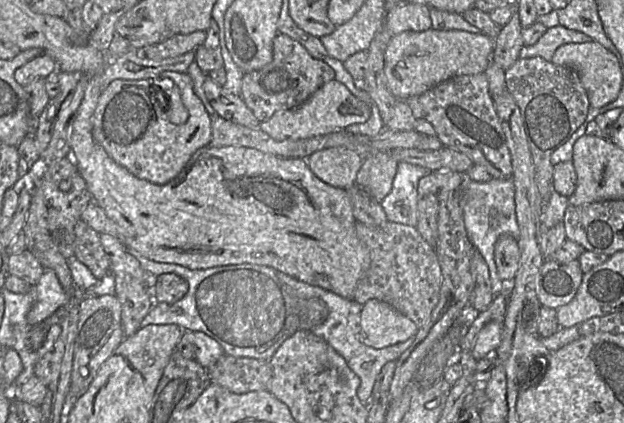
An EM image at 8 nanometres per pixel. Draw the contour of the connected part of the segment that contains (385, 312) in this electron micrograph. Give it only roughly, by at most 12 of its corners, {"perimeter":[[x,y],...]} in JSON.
{"perimeter":[[390,304],[362,305],[365,345],[382,349],[416,335]]}

